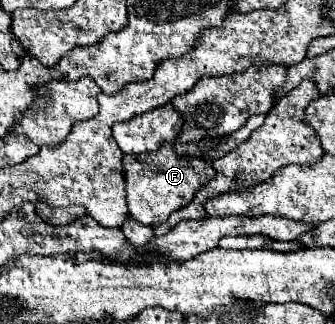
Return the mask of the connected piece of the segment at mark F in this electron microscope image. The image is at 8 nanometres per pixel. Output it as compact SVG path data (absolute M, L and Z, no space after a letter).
M171 141L163 143L163 147L151 153L123 155L121 161L125 171L129 215L151 227L167 221L167 215L171 215L173 211L187 207L187 203L195 199L195 191L199 191L199 187L205 187L215 177L211 163L207 163L205 159L175 155L175 145Z

